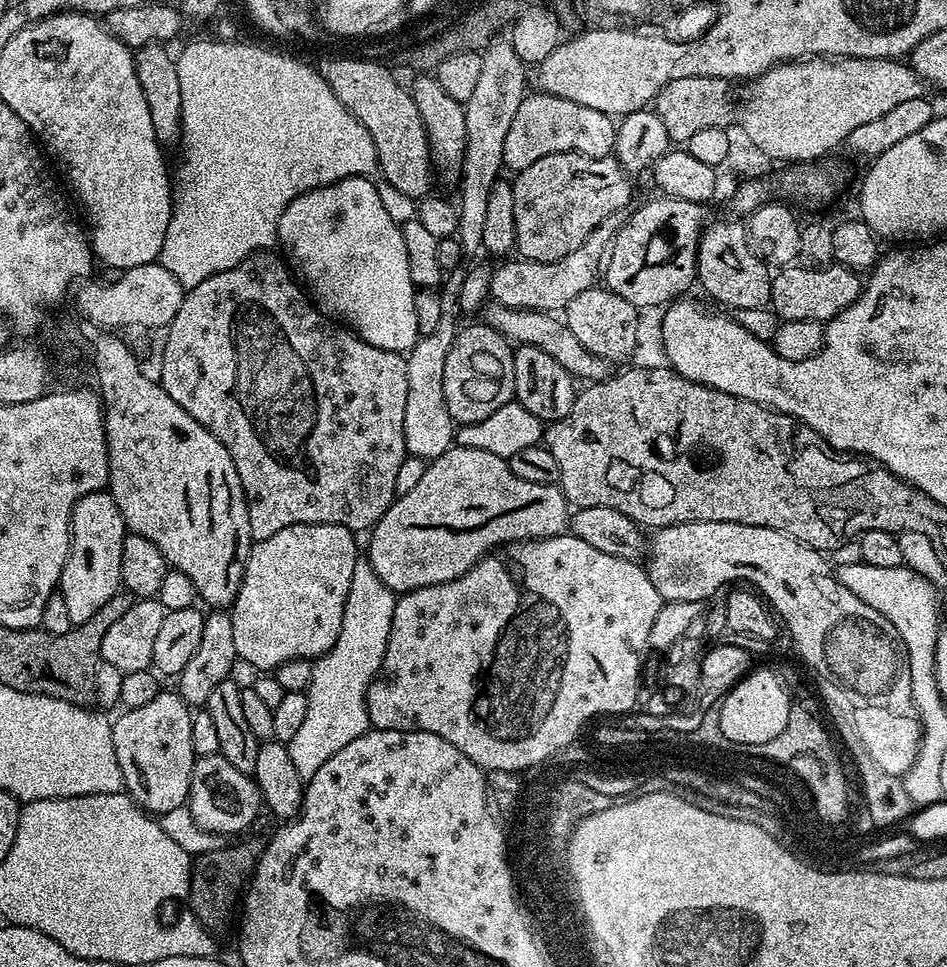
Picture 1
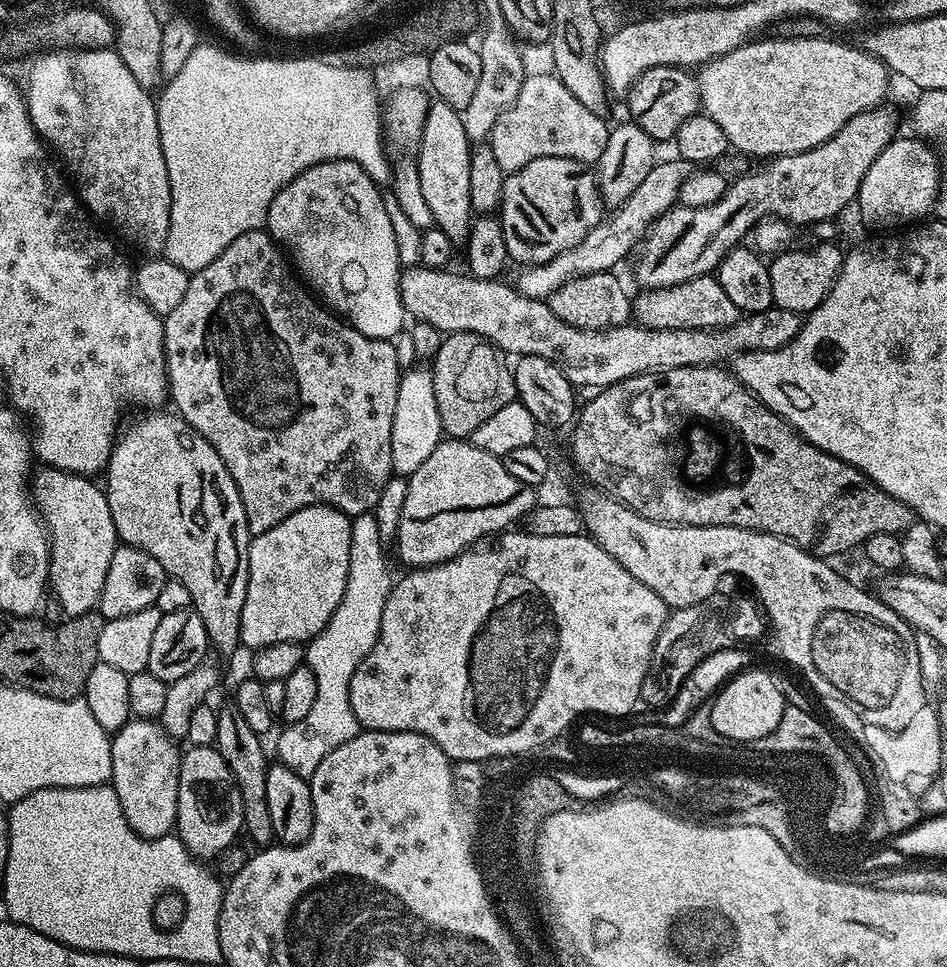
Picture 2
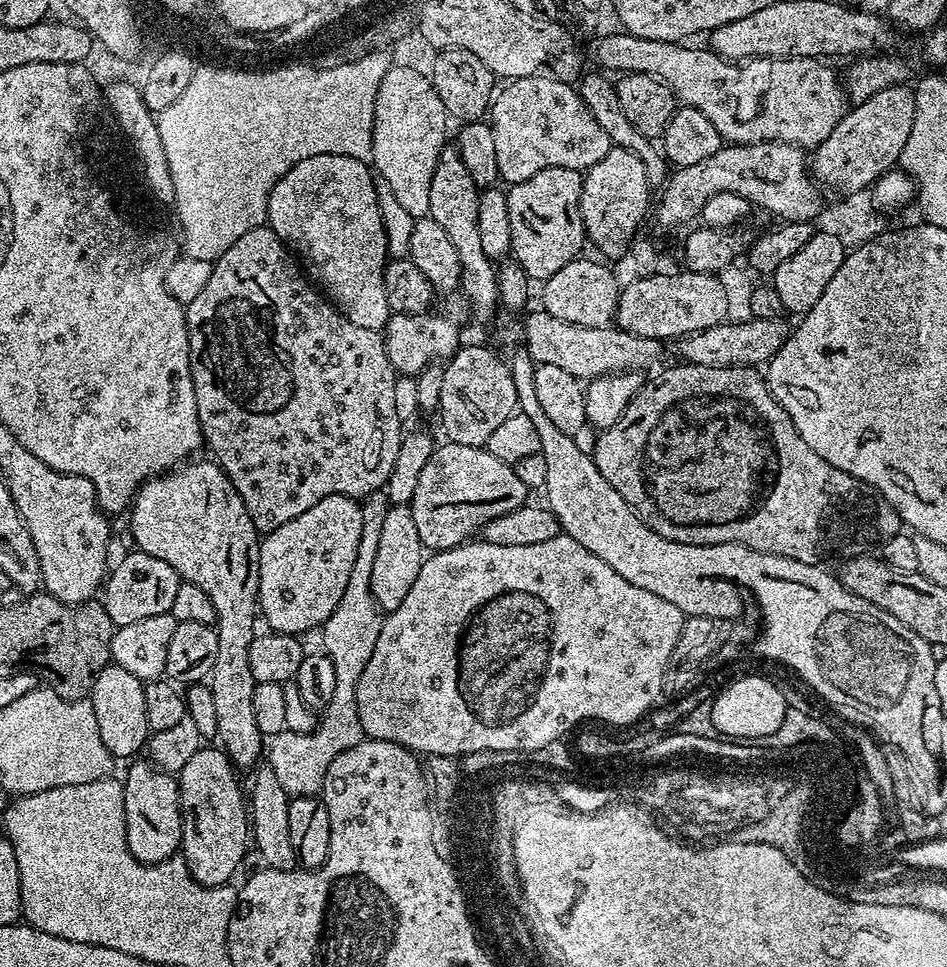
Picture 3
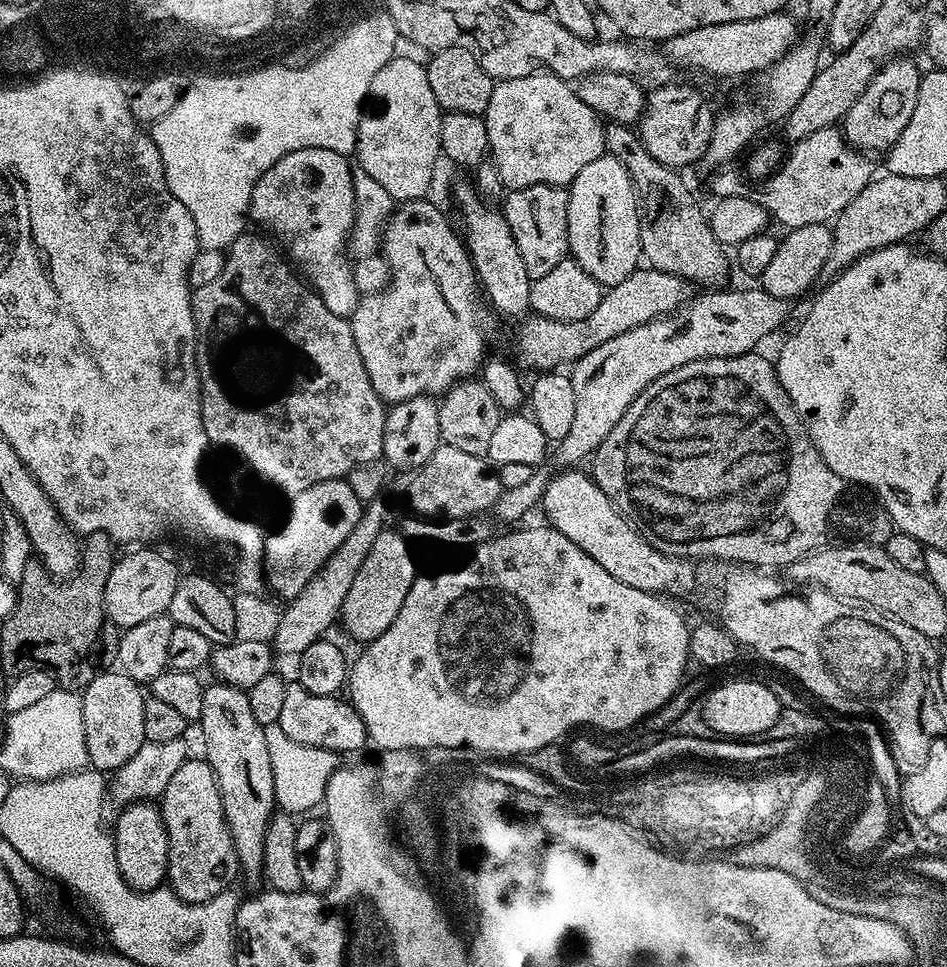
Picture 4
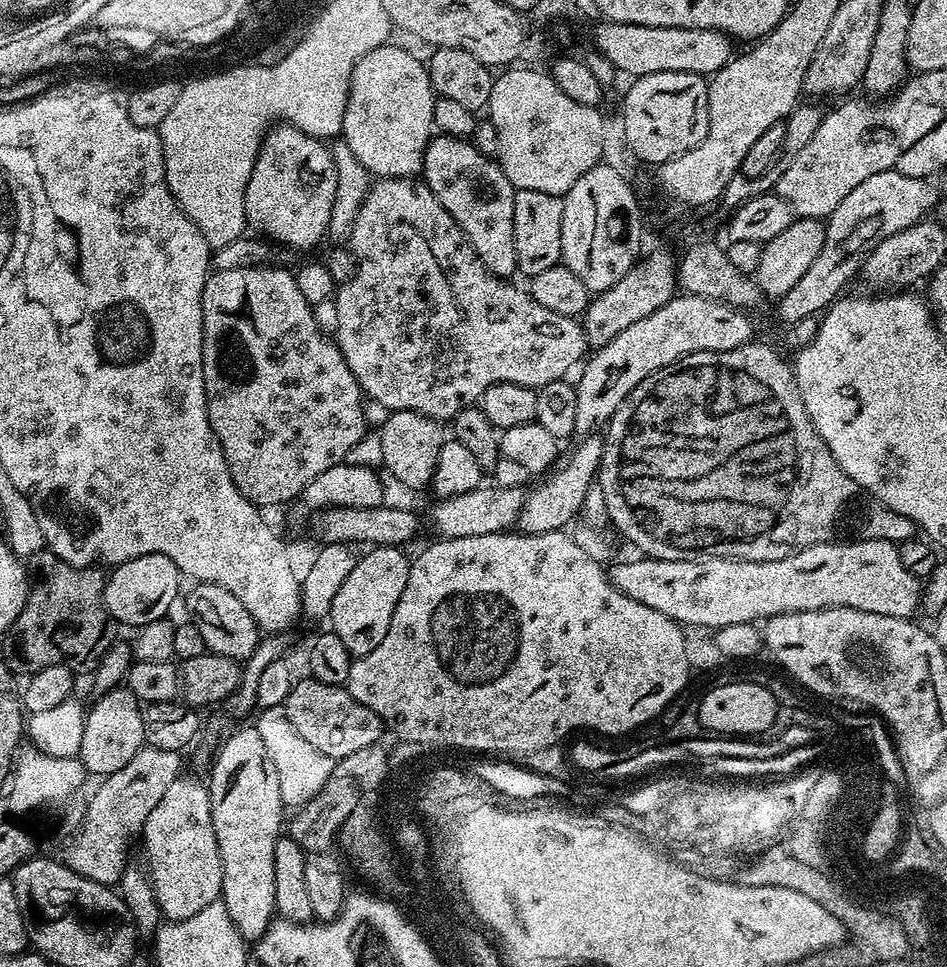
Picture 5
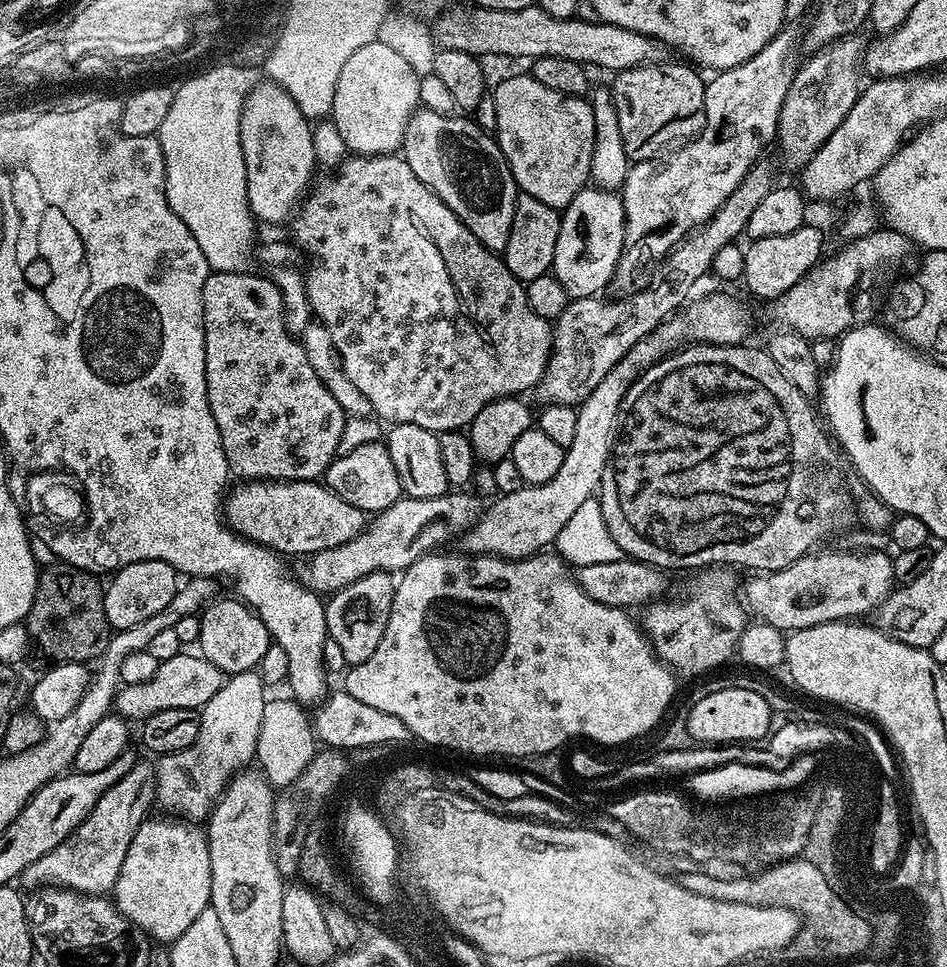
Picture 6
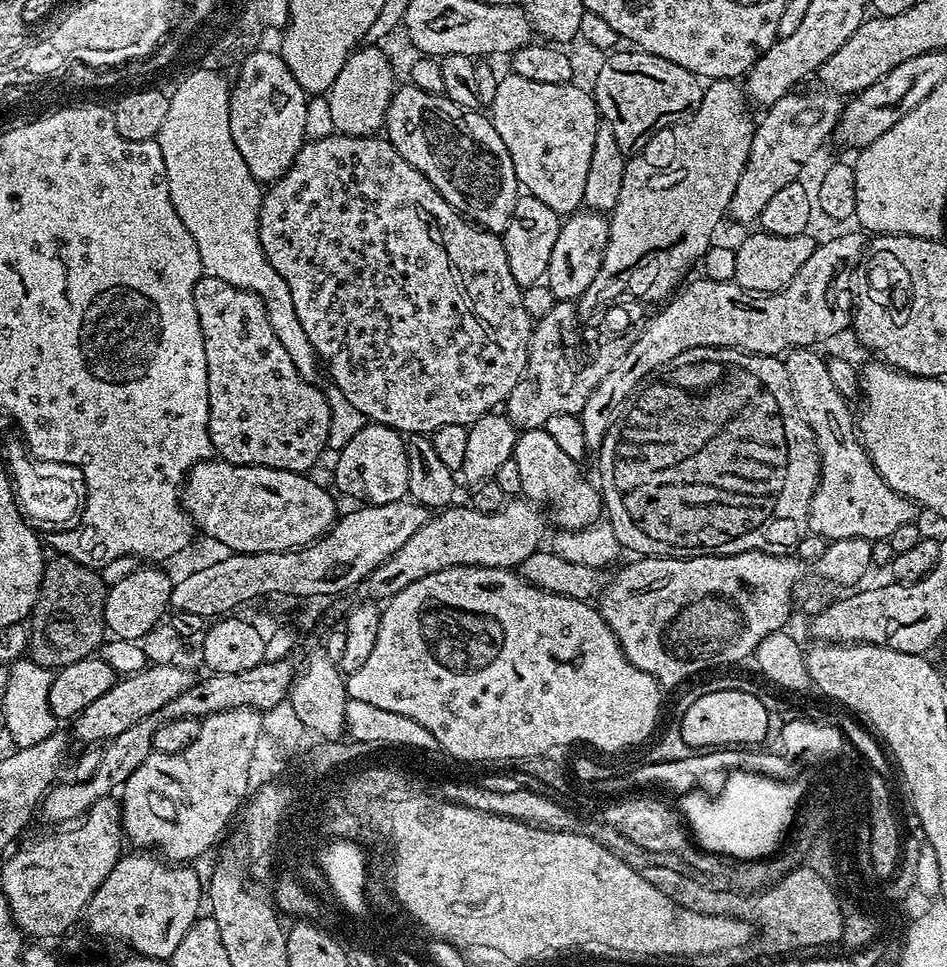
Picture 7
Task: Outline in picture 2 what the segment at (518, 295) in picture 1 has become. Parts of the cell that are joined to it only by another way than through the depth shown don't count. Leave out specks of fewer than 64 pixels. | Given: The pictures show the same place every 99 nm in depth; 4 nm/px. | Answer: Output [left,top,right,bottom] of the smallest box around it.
[514,159,686,301]

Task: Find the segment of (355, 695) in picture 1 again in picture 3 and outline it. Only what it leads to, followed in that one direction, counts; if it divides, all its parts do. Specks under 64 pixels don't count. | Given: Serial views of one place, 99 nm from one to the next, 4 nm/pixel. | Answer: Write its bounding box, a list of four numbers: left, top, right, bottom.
[267,526,380,797]

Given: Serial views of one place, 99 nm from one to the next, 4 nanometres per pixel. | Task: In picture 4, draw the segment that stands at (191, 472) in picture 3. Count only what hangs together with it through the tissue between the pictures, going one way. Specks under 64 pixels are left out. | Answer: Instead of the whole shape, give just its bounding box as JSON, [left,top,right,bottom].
[198,682,276,876]

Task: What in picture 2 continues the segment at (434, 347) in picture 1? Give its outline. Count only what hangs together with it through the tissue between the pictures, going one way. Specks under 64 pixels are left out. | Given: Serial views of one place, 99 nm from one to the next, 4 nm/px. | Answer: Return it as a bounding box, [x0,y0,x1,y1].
[391,369,444,478]

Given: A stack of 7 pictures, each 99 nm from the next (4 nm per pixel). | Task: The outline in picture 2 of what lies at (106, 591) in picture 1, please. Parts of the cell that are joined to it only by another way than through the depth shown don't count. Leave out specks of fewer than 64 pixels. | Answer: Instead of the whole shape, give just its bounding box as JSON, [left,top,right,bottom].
[30,466,118,618]

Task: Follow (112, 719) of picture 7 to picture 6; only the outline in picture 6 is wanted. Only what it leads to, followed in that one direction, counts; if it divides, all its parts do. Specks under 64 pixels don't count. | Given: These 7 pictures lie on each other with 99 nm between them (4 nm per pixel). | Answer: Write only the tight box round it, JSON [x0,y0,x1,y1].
[115,650,226,722]

